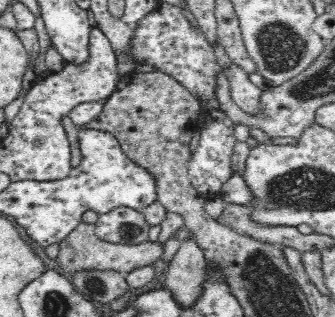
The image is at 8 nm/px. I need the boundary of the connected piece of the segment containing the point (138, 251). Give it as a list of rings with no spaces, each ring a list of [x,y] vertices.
[[[82,222],[59,244],[59,252],[54,261],[62,270],[71,273],[83,270],[112,270],[125,275],[160,260],[162,254],[163,249],[158,241],[144,241],[132,246],[114,244],[98,238],[94,225]]]

